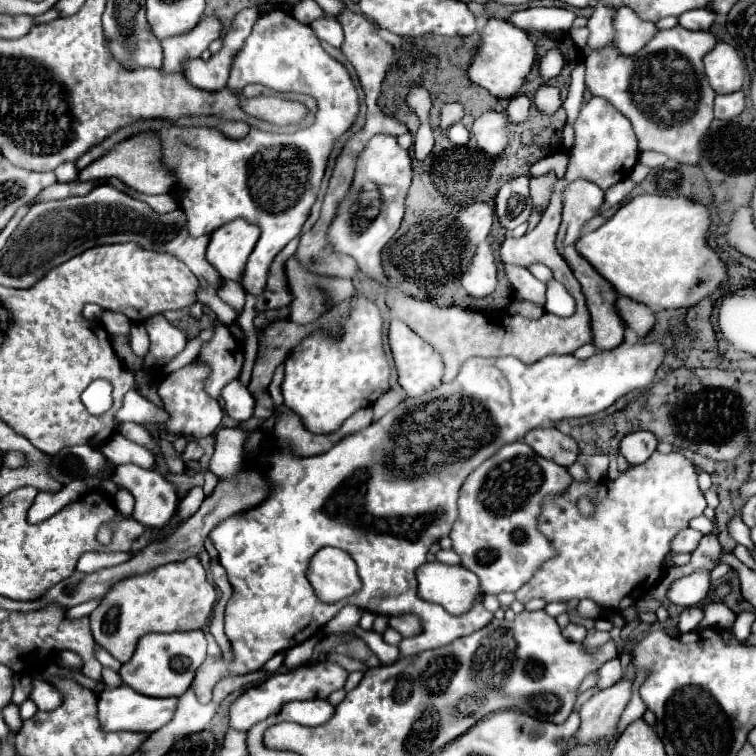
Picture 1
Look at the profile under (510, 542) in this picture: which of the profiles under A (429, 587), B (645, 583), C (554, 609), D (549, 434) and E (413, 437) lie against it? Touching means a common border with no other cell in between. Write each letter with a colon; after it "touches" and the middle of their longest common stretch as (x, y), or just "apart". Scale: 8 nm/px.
A: touches (475, 575)
B: touches (543, 534)
C: apart
D: touches (544, 457)
E: touches (469, 474)

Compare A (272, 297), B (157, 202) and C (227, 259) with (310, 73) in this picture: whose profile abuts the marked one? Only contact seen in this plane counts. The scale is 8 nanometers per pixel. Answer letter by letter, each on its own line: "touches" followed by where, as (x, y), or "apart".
A: touches (282, 247)
B: touches (176, 199)
C: touches (253, 246)

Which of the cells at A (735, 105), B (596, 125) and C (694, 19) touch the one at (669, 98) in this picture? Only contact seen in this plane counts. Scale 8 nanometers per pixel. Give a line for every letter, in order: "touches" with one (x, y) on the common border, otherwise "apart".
A: touches (712, 107)
B: touches (622, 114)
C: touches (693, 30)

